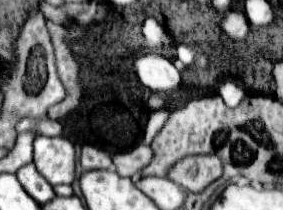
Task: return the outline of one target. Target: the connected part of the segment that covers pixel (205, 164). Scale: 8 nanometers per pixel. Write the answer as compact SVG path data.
M188 156L180 160L170 172L168 178L182 186L188 192L202 192L212 182L222 176L222 160L218 156Z

